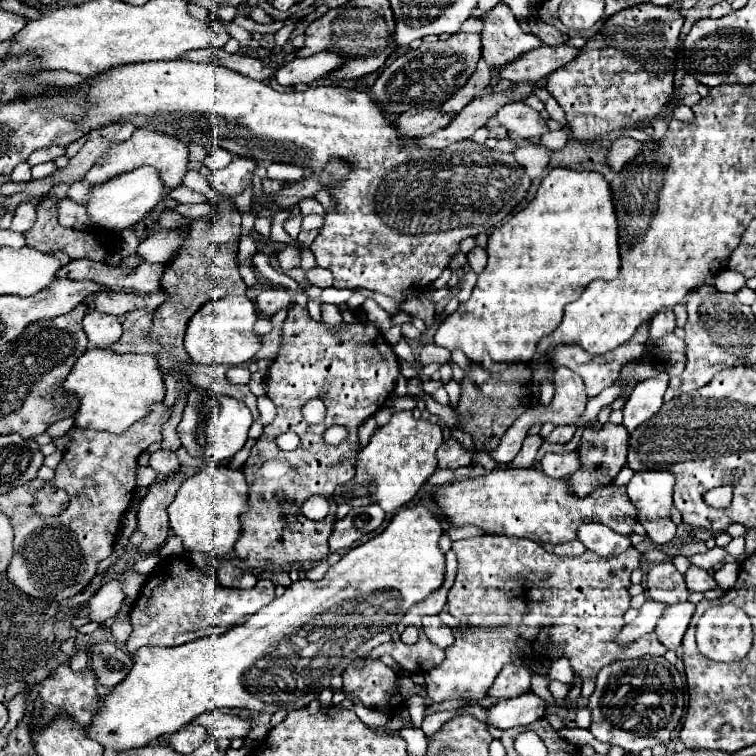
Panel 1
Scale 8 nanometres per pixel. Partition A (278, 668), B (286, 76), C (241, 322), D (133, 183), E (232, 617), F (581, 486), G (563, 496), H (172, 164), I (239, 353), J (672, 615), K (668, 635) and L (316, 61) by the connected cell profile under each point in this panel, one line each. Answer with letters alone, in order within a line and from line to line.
A
B L
C I
D
E
F
G
H
J K

